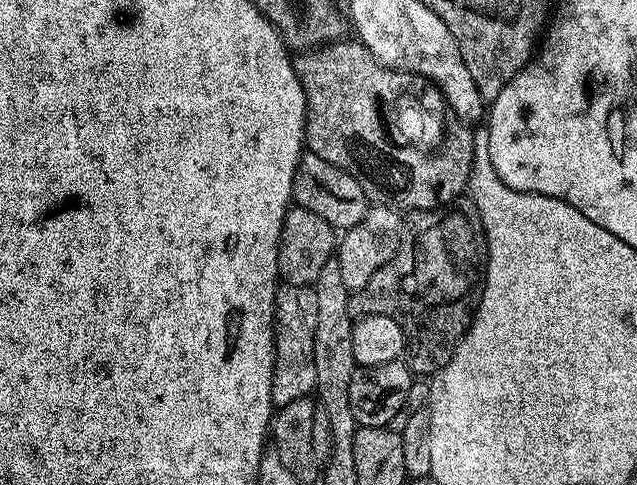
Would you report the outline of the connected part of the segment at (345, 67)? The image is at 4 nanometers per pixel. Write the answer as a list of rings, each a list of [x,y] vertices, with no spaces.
[[[339,40],[328,46],[319,46],[317,50],[299,53],[294,58],[294,70],[298,73],[300,84],[306,97],[306,137],[305,145],[309,153],[328,160],[336,168],[348,172],[360,188],[364,188],[367,203],[376,206],[389,206],[399,212],[416,210],[436,210],[446,208],[458,193],[467,189],[470,180],[470,165],[474,159],[474,136],[471,127],[465,121],[446,122],[444,136],[447,139],[440,160],[423,161],[411,158],[405,151],[397,151],[394,142],[387,133],[384,110],[378,107],[382,98],[382,86],[386,86],[392,77],[391,71],[383,66],[368,52],[363,42],[357,40]]]

